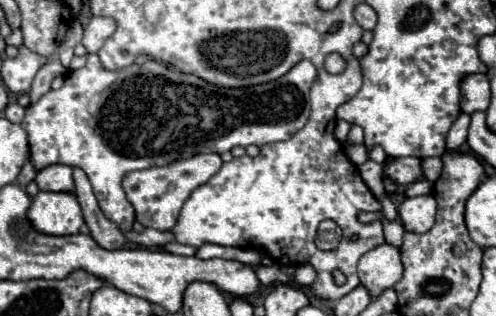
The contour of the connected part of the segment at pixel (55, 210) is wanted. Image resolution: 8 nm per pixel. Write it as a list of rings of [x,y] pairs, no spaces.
[[[38,192],[28,210],[28,218],[38,232],[56,236],[76,234],[84,224],[82,208],[74,192]]]

